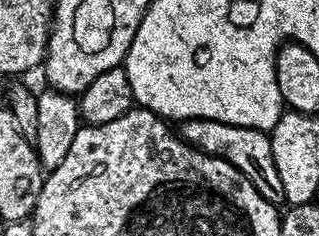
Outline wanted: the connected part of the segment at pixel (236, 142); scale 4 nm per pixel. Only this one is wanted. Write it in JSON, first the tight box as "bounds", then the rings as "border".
{"bounds":[178,118,285,204],"border":[[[190,118],[179,123],[178,133],[184,141],[198,147],[202,152],[225,158],[230,164],[234,164],[234,168],[241,170],[252,181],[254,188],[262,192],[266,200],[277,204],[285,201],[281,177],[278,176],[271,151],[271,140],[265,131],[245,126],[231,126],[205,118]]]}

